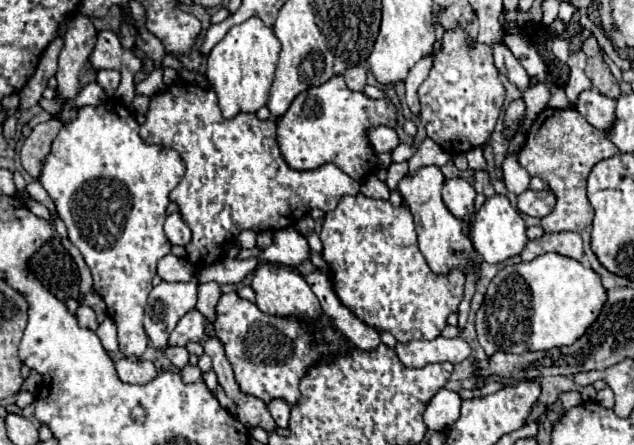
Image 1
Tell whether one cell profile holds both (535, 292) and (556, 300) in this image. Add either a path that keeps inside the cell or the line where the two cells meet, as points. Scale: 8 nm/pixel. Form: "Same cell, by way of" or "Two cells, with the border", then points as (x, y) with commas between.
Same cell, by way of (546, 298)

